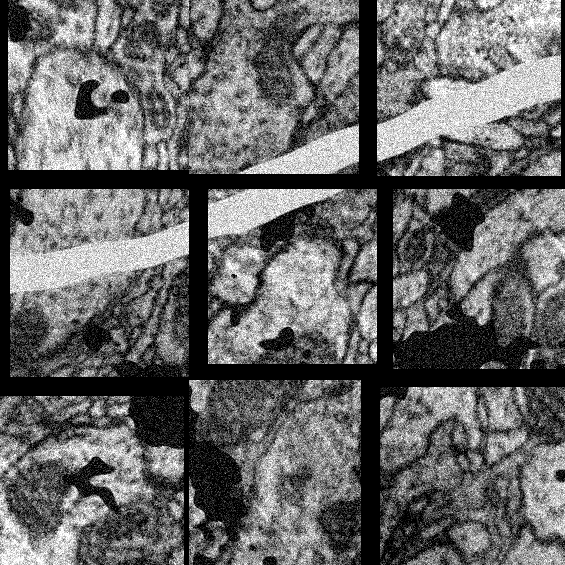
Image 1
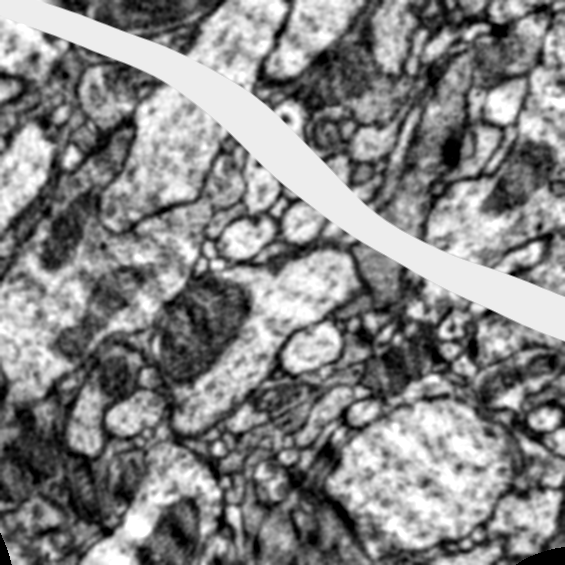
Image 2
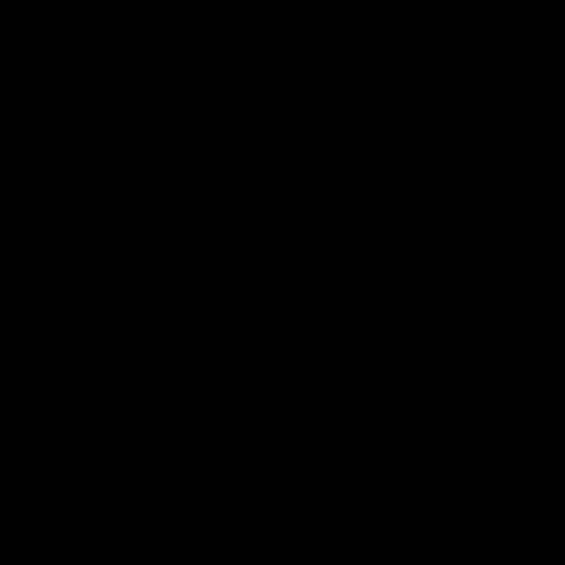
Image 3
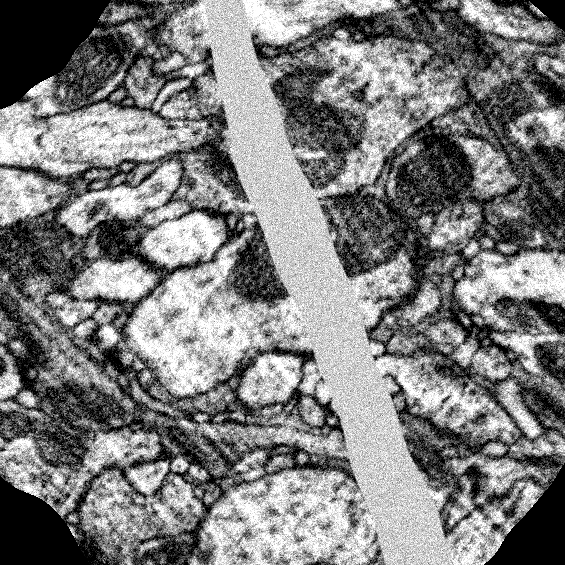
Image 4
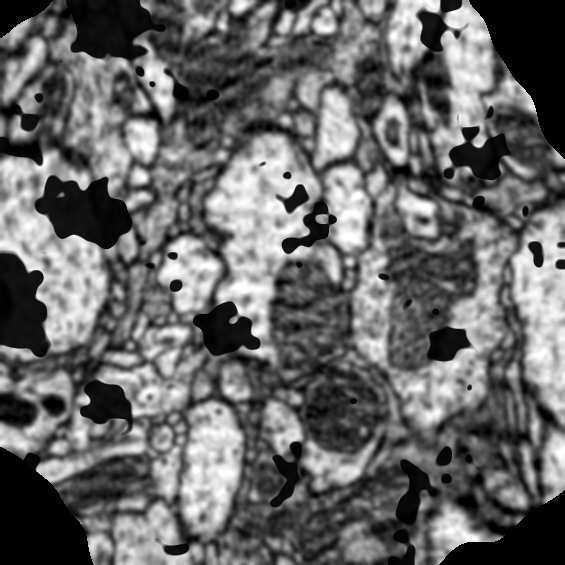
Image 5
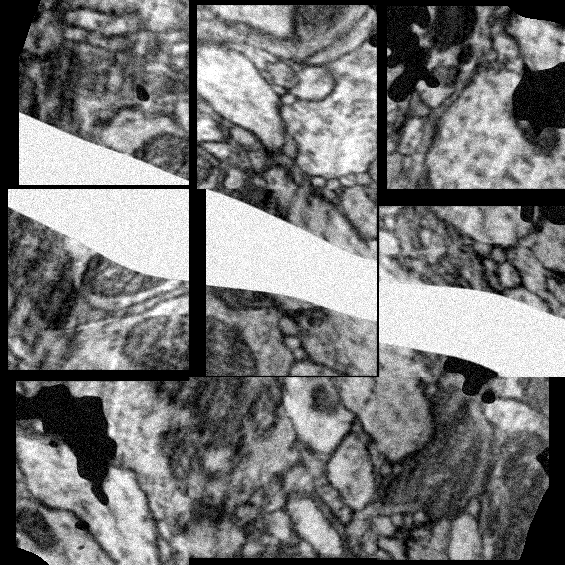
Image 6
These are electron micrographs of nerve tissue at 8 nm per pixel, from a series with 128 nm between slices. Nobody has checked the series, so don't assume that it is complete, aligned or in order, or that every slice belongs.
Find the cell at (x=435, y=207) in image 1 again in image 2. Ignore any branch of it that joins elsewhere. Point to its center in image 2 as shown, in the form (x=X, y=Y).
(x=393, y=22)

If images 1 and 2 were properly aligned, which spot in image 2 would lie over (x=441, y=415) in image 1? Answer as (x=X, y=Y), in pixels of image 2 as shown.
(x=123, y=164)

